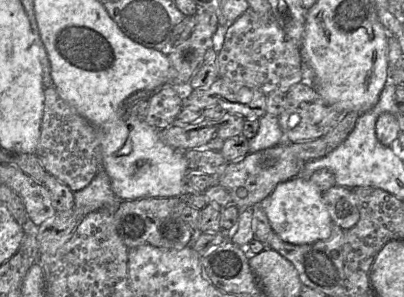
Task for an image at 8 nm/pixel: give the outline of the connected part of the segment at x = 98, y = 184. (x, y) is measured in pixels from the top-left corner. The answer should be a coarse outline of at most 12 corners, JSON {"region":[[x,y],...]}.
{"region":[[102,168],[74,193],[75,207],[87,215],[119,200]]}

